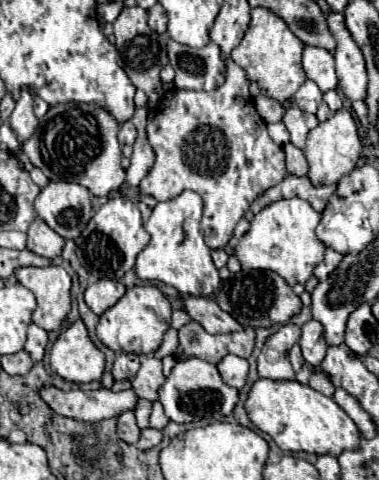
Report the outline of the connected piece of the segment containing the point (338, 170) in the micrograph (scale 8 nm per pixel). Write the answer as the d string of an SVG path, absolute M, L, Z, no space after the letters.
M347 109L335 111L333 117L329 117L325 123L319 123L313 131L307 135L307 147L305 157L309 161L309 179L313 185L325 185L325 183L339 183L343 175L353 171L357 165L357 159L361 155L361 141L355 127L355 121Z

